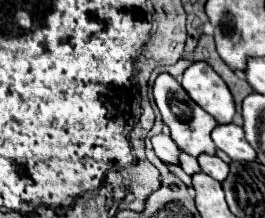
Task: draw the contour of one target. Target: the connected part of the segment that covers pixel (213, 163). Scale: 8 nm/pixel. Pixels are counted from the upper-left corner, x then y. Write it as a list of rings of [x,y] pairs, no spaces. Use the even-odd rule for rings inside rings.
[[[200,155],[198,157],[198,163],[200,163],[200,169],[204,173],[208,173],[212,179],[216,181],[224,181],[228,177],[228,165],[220,159],[220,157],[214,157],[214,155]]]

